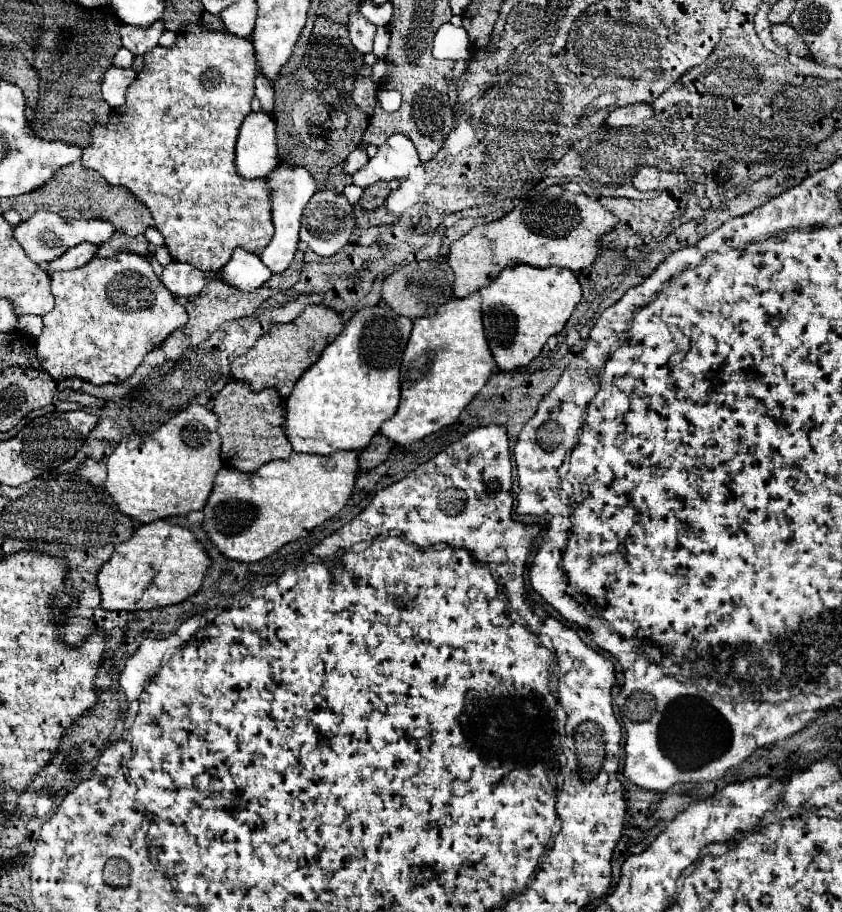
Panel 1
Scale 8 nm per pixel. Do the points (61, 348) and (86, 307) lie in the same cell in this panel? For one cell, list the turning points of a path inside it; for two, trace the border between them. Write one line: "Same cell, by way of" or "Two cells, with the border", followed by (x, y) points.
Same cell, by way of (72, 326)

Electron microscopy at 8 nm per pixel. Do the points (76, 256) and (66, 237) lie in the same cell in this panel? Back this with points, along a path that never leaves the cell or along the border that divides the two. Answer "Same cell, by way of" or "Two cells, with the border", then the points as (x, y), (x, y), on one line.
Two cells, with the border (47, 263), (58, 256), (64, 255), (65, 251), (81, 243), (94, 243), (98, 245)

